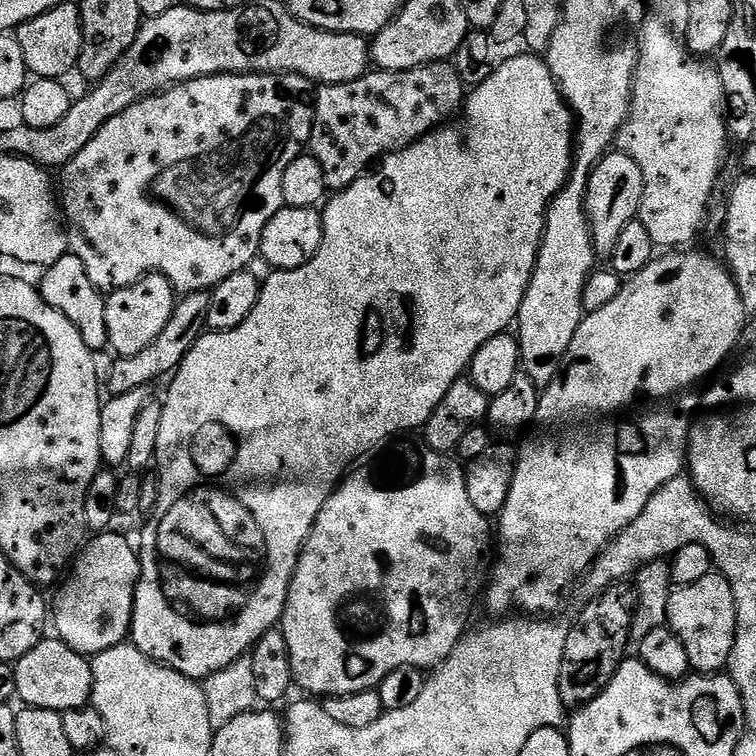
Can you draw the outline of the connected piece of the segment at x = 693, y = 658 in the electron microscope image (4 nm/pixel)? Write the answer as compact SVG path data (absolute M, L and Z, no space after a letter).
M719 574L701 578L685 588L677 587L668 603L667 627L686 646L686 658L696 674L720 674L727 669L736 637L736 599L732 583Z

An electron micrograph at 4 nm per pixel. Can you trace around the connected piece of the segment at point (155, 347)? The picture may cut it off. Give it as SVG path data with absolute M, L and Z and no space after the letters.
M208 292L187 293L177 303L170 322L166 322L166 330L158 334L158 338L142 354L130 354L113 359L110 370L110 382L106 385L111 395L130 394L130 390L148 388L155 380L160 380L164 375L175 373L184 361L184 355L196 345L208 322L208 311L210 310L210 295Z

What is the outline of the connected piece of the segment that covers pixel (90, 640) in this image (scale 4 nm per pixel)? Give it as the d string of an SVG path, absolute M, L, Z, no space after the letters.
M112 532L97 533L87 541L73 563L71 572L63 581L63 588L52 606L52 622L56 624L57 637L76 653L93 657L102 650L112 649L123 643L131 633L133 602L136 597L136 583L140 580L141 557L138 558L131 539Z

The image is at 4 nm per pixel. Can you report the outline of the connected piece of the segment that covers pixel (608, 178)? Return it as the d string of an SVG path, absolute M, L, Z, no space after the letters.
M612 150L598 161L588 179L588 196L584 199L588 225L592 231L592 245L596 247L597 257L612 257L614 245L618 243L626 222L639 217L643 193L642 166L638 166L634 158L630 158L625 152Z

